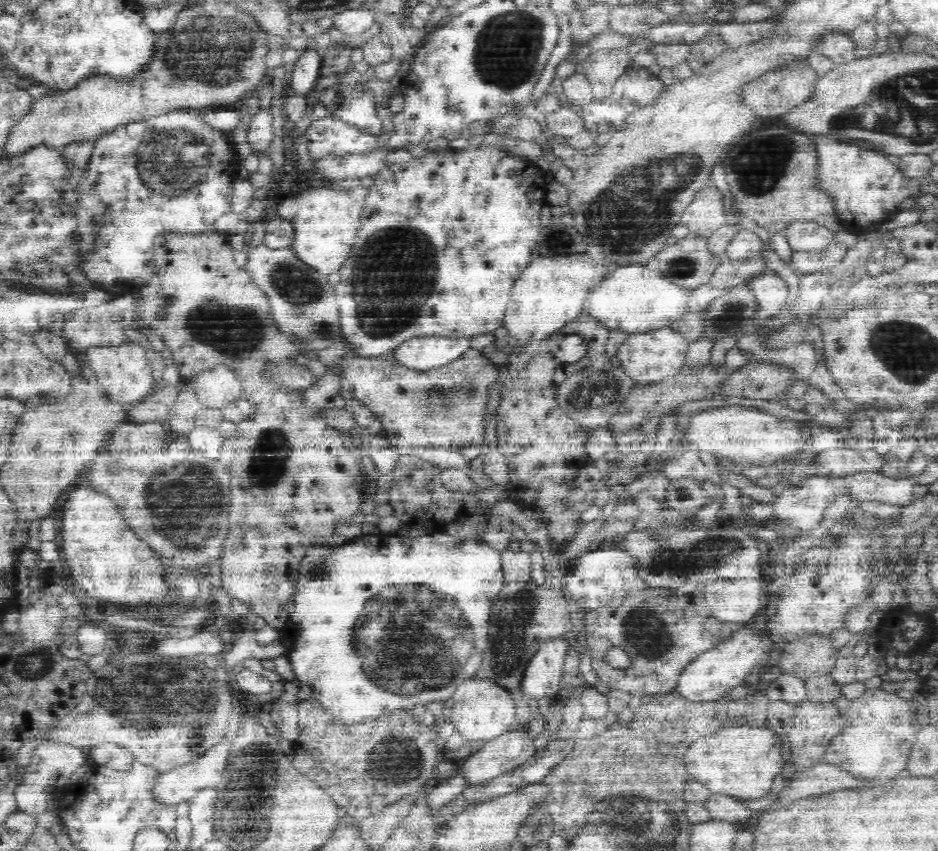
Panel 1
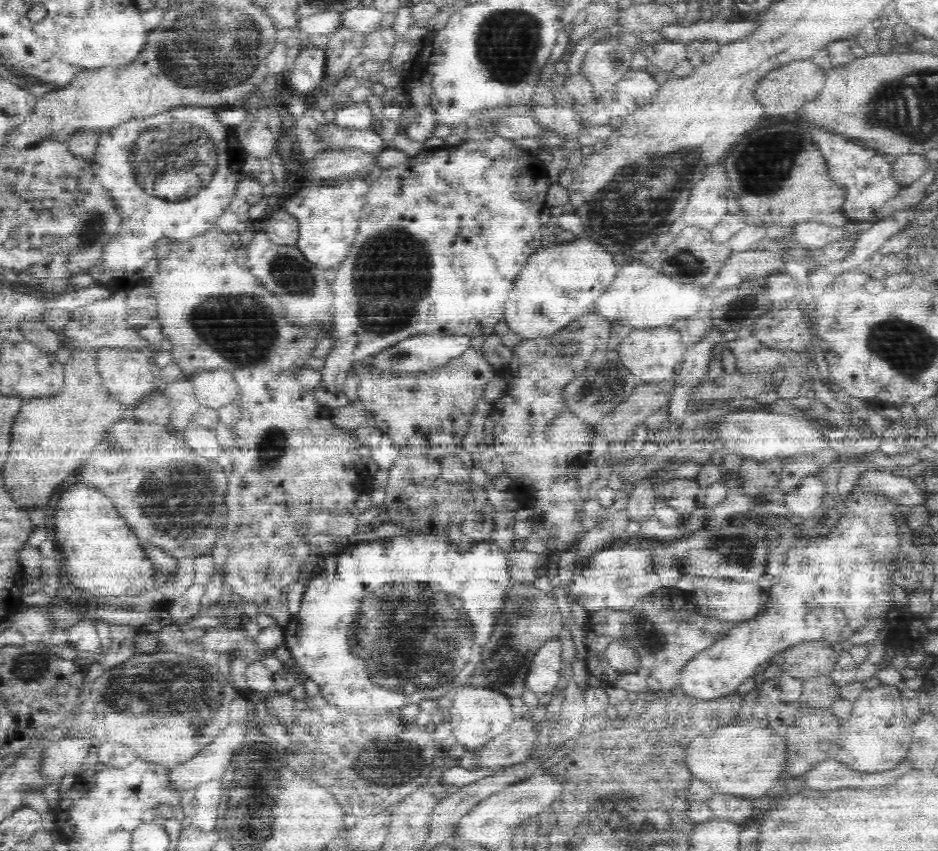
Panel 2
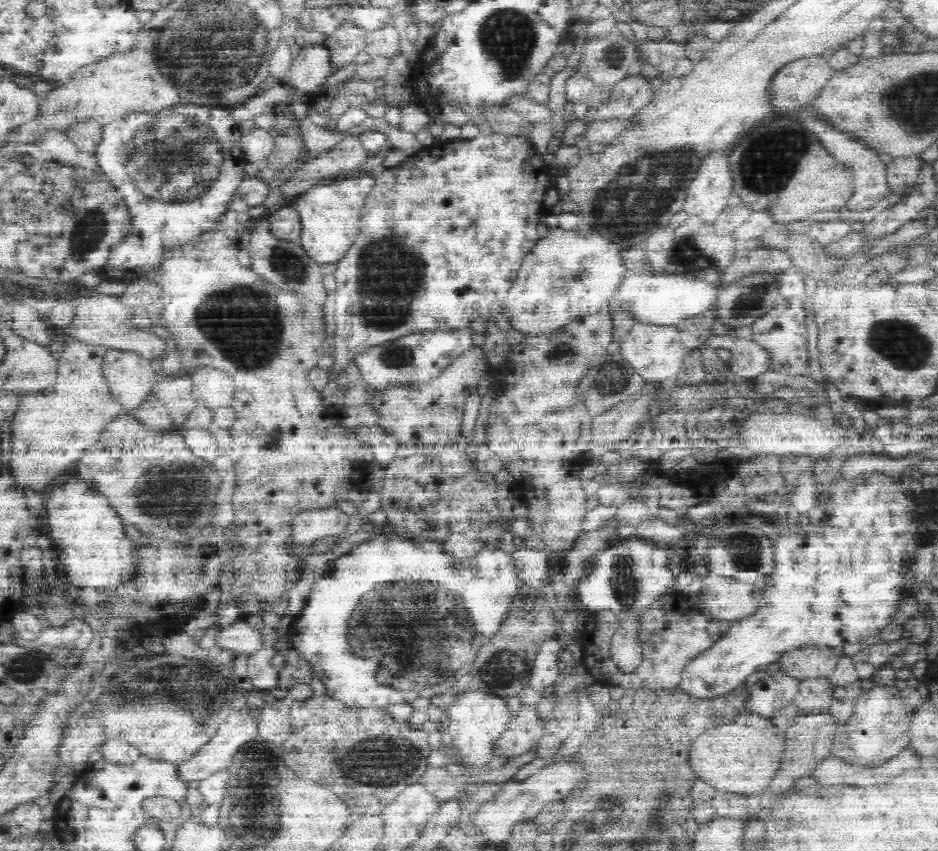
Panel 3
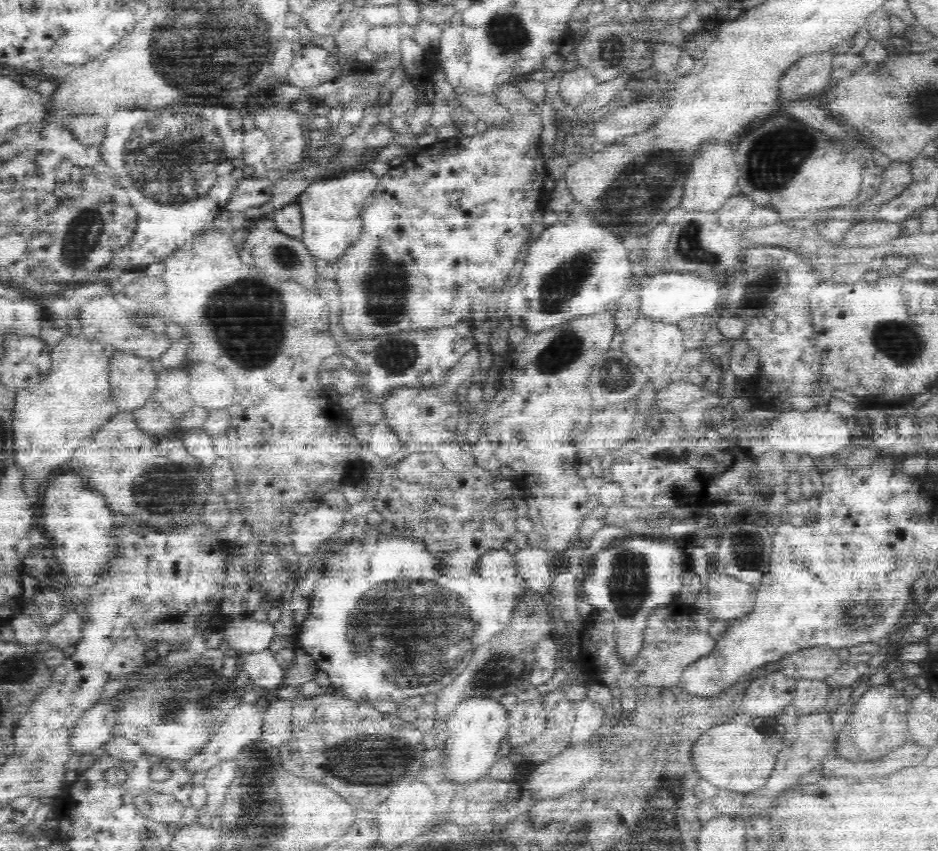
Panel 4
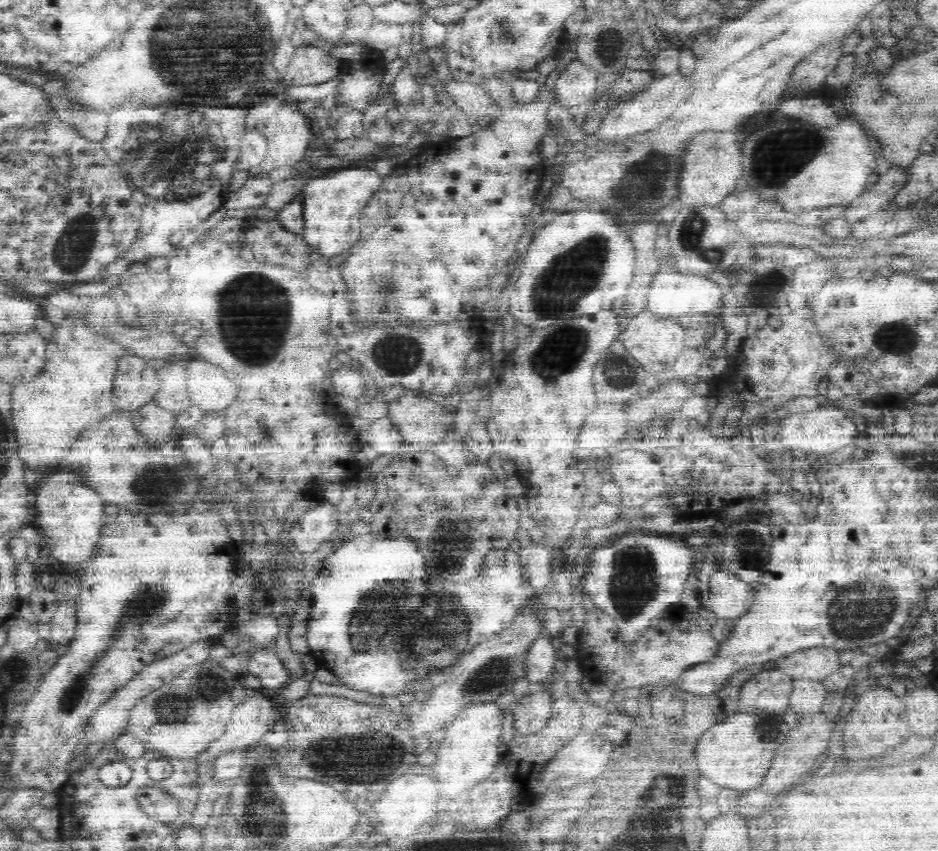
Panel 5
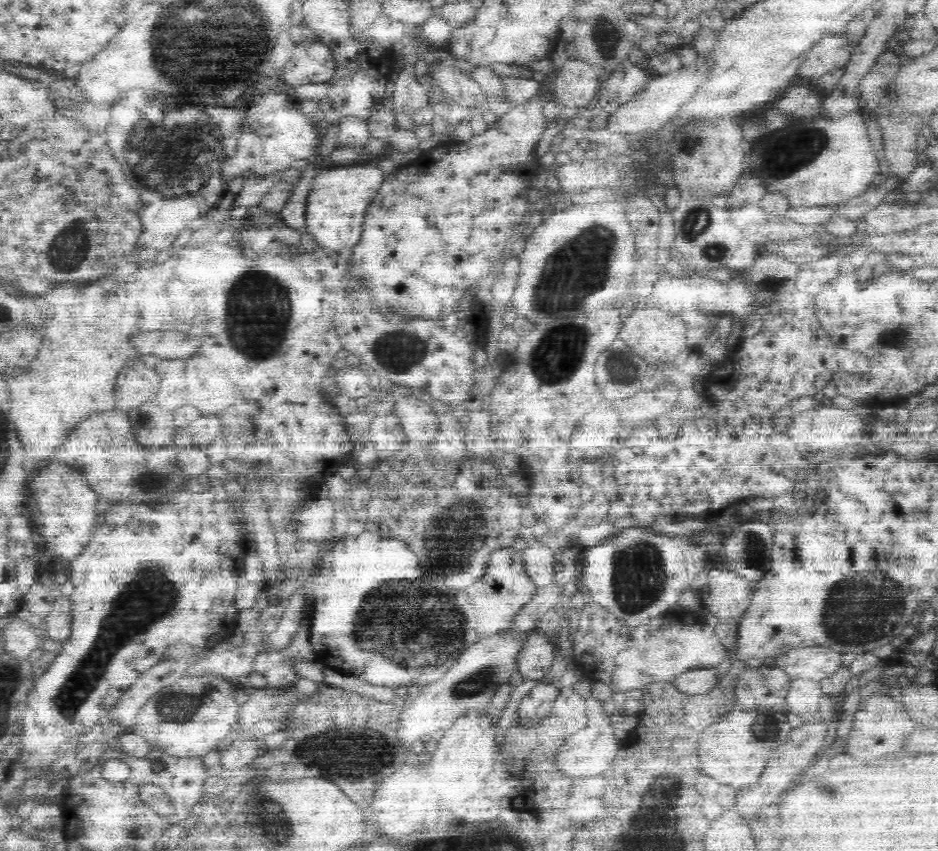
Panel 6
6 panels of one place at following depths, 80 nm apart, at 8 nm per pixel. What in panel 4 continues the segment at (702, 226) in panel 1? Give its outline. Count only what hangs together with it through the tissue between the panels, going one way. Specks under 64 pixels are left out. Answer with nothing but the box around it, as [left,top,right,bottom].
[681,140,738,212]

